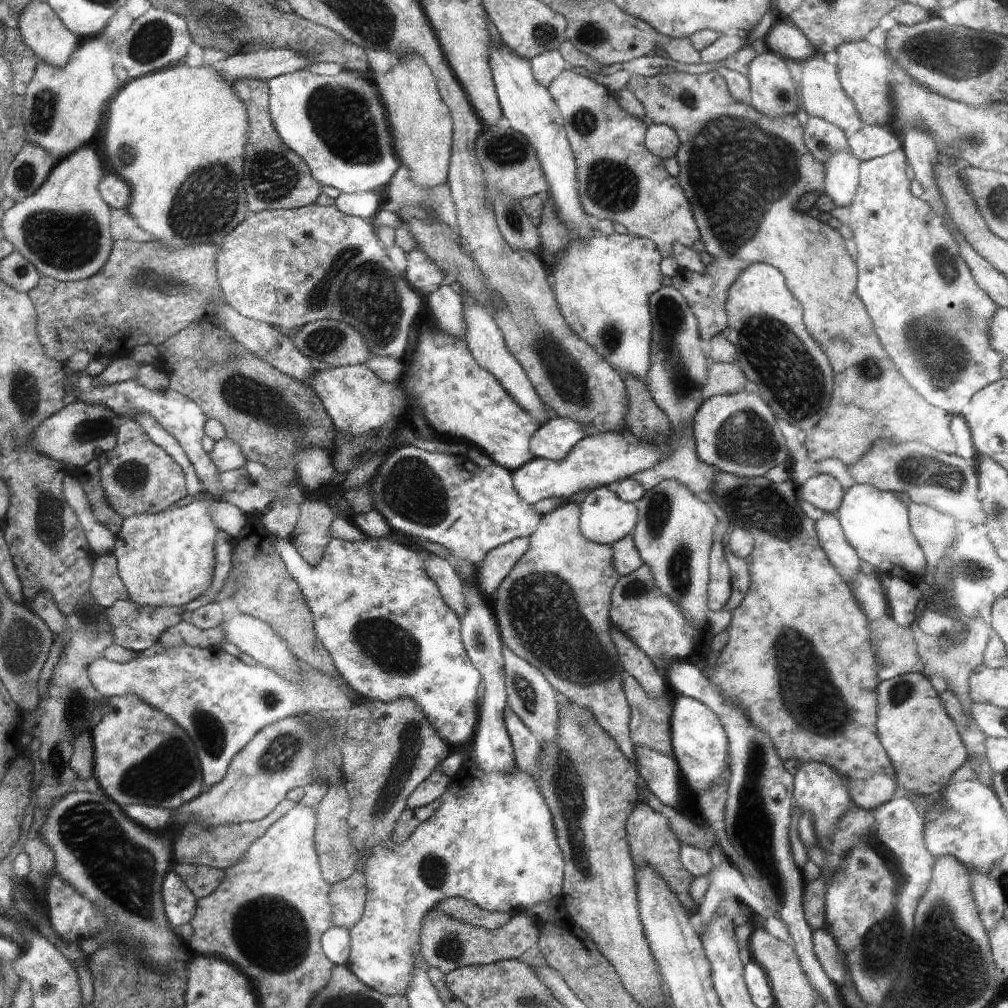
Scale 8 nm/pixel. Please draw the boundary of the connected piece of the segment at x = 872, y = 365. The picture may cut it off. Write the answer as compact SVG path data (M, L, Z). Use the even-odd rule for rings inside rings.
M670 68L651 77L633 74L627 89L642 103L646 121L668 124L680 136L680 148L676 154L680 174L677 177L682 178L682 186L686 186L686 194L690 194L690 202L694 202L693 217L698 218L698 228L702 226L704 250L712 256L712 261L705 265L703 273L680 269L672 277L672 286L682 293L697 318L701 339L712 340L714 335L726 333L728 319L725 306L731 286L749 264L766 262L778 266L778 270L786 274L790 290L794 290L794 296L802 302L802 306L806 306L806 326L810 326L810 334L814 334L818 346L822 346L822 350L830 354L830 362L834 362L834 394L826 410L828 418L820 420L816 428L807 432L804 446L808 460L817 463L834 457L848 466L880 438L890 438L896 442L918 440L934 446L934 450L954 454L956 442L950 434L950 414L918 396L884 352L872 328L865 303L858 300L856 264L844 248L844 237L828 224L798 210L798 200L806 193L824 194L827 174L825 166L812 158L798 119L767 117L749 102L734 100L726 81L716 70L689 74ZM794 184L800 184L800 190L792 190Z

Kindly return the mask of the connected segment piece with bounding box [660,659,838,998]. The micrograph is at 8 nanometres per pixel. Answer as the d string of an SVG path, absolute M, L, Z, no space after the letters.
M684 660L665 661L660 669L673 692L695 698L705 704L720 719L729 744L730 802L726 808L726 834L742 858L744 866L750 870L758 882L764 901L777 916L786 922L786 928L794 940L795 949L800 955L801 966L808 976L813 989L824 998L828 994L838 994L836 986L824 972L813 947L813 932L805 919L802 894L802 876L794 864L788 830L792 816L793 776L784 769L783 762L776 752L772 739L756 726L747 715L747 710L733 702L717 686L705 677L698 664Z

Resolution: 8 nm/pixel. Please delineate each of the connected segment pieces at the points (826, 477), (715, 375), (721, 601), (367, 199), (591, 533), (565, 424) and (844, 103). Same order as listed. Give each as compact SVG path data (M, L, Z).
M819 473L810 477L804 484L797 486L798 494L822 513L837 514L845 498L839 479L832 475Z
M714 362L701 393L705 400L714 395L735 395L744 390L744 384L746 378L740 368L732 366L732 363Z
M714 539L710 551L710 584L708 604L710 610L723 610L730 598L732 585L730 569L725 557L725 540Z
M381 191L365 193L340 193L335 198L335 205L344 214L351 214L355 217L372 220L381 210L385 196Z
M608 487L590 490L580 502L581 533L603 545L613 545L628 536L640 520L635 503L624 502Z
M556 416L548 419L537 430L533 441L530 441L530 448L536 456L552 457L554 461L561 461L571 453L581 438L589 434L590 430L591 426Z
M820 55L802 62L801 68L802 106L808 116L829 120L843 131L860 127L859 122L840 122L844 114L852 114L854 106L838 82L836 65L828 64Z

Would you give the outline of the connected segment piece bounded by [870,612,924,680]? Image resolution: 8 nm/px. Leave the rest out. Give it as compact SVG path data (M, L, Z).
M886 612L880 619L872 621L870 626L872 640L876 646L876 656L882 656L882 662L884 662L882 680L908 673L923 673L924 665L916 651L916 644L914 644L908 630L902 630L902 627L908 628L908 626L900 626L897 622L894 623L895 620L891 616L889 612Z

